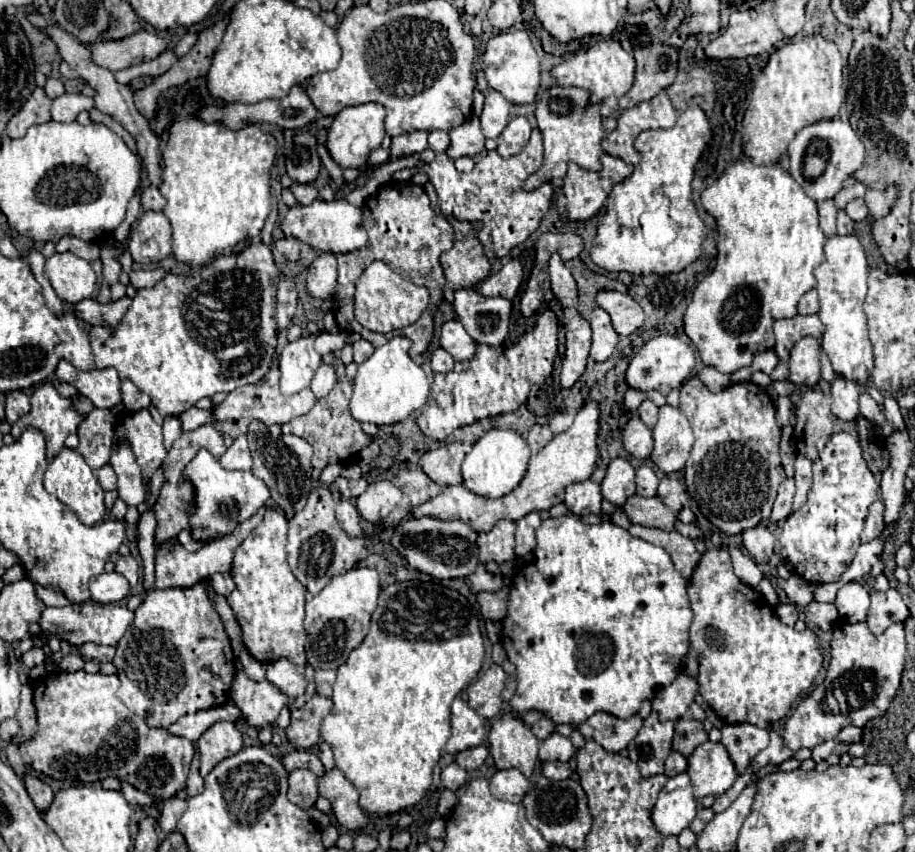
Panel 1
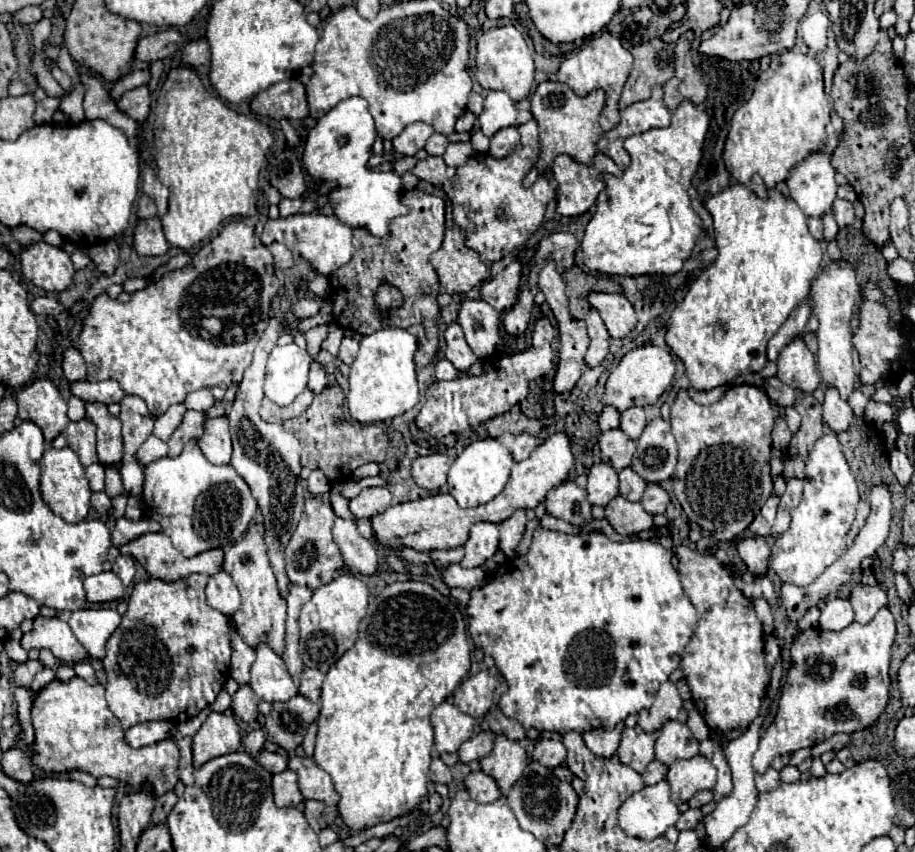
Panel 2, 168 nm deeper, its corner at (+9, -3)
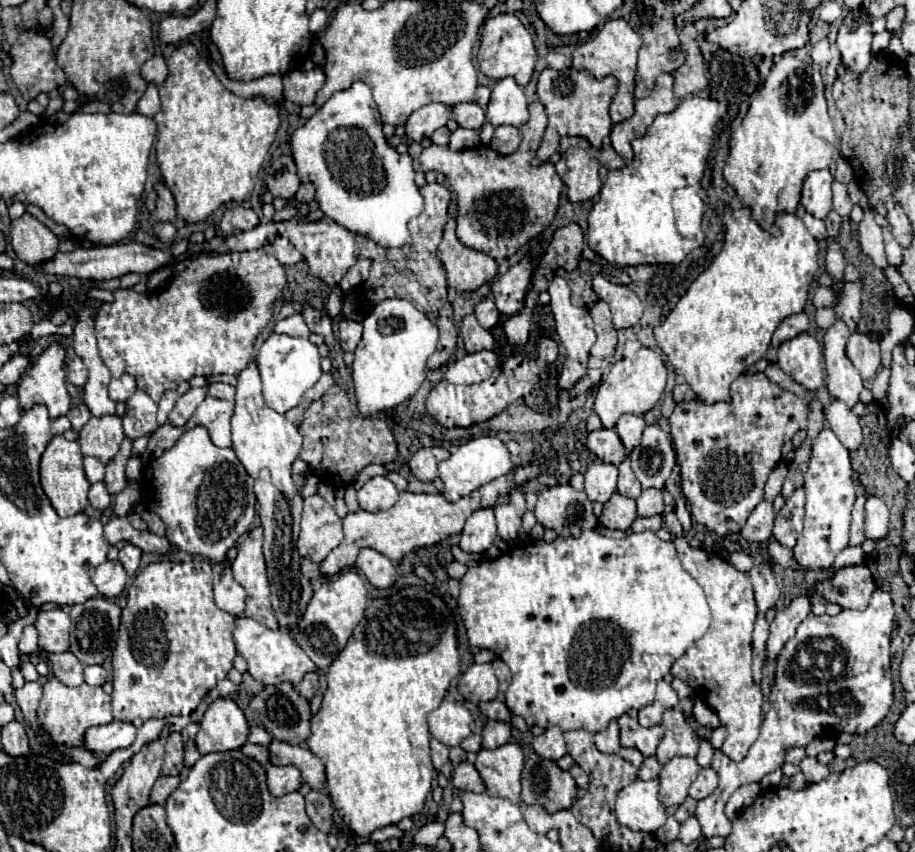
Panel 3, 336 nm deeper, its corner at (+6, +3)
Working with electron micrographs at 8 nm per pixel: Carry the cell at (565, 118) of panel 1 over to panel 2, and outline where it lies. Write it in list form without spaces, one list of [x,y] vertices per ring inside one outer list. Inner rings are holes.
[[[542,82],[532,96],[532,116],[540,126],[540,158],[536,162],[538,172],[550,170],[558,154],[568,154],[582,164],[592,164],[596,156],[596,142],[602,136],[598,124],[600,112],[604,108],[604,90],[594,90],[588,96],[576,96],[568,84],[562,82]]]

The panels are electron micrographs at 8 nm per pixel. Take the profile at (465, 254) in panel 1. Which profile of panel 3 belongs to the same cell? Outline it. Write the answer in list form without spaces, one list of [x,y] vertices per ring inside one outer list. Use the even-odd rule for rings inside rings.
[[[449,218],[445,224],[445,234],[437,248],[437,256],[445,266],[447,284],[461,292],[477,290],[481,284],[493,280],[493,276],[497,274],[497,264],[493,258],[459,242],[453,218]]]

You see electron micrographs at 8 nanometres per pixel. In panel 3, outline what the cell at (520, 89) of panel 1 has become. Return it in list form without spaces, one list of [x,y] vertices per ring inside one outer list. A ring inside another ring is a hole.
[[[499,14],[499,16],[489,18],[483,26],[477,60],[479,60],[479,70],[487,78],[501,80],[501,78],[511,76],[511,78],[515,78],[515,82],[519,82],[519,86],[527,86],[533,76],[537,52],[535,52],[533,38],[527,32],[527,28],[521,24],[521,20],[513,14]]]

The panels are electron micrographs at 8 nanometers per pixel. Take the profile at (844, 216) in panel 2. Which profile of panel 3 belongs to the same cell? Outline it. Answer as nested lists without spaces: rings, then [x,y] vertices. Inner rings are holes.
[[[833,182],[833,210],[847,218],[851,214],[851,208],[853,208],[853,202],[849,198],[849,192],[847,192],[847,186],[841,184],[841,182]]]

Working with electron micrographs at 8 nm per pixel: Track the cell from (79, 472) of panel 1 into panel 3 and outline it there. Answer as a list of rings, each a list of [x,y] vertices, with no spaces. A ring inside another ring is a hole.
[[[55,436],[47,444],[47,448],[45,448],[43,456],[41,456],[41,486],[43,486],[45,494],[47,494],[47,498],[51,500],[55,512],[61,518],[79,514],[79,512],[83,512],[87,508],[87,504],[89,504],[87,494],[89,494],[91,484],[87,482],[87,476],[83,472],[83,454],[81,454],[77,442],[65,440],[63,436]]]

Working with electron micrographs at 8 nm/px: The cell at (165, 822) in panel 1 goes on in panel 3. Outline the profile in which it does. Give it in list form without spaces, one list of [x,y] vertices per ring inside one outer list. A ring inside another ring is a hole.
[[[161,776],[151,790],[151,802],[163,806],[177,788],[179,788],[179,776]]]

